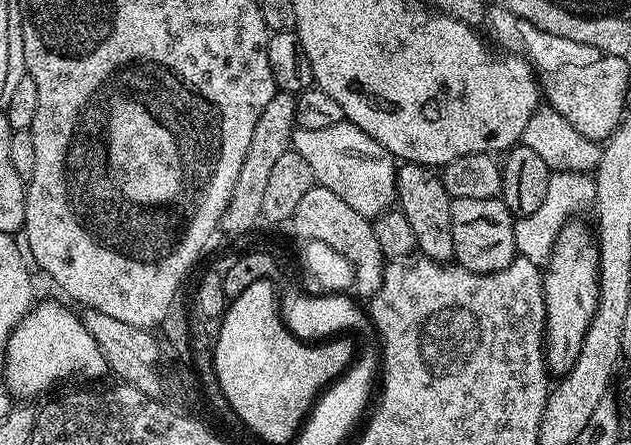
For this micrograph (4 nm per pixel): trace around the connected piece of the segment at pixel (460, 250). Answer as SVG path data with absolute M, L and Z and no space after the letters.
M501 198L451 199L452 250L454 260L461 268L480 274L504 270L514 261L518 251L514 237L516 217Z

